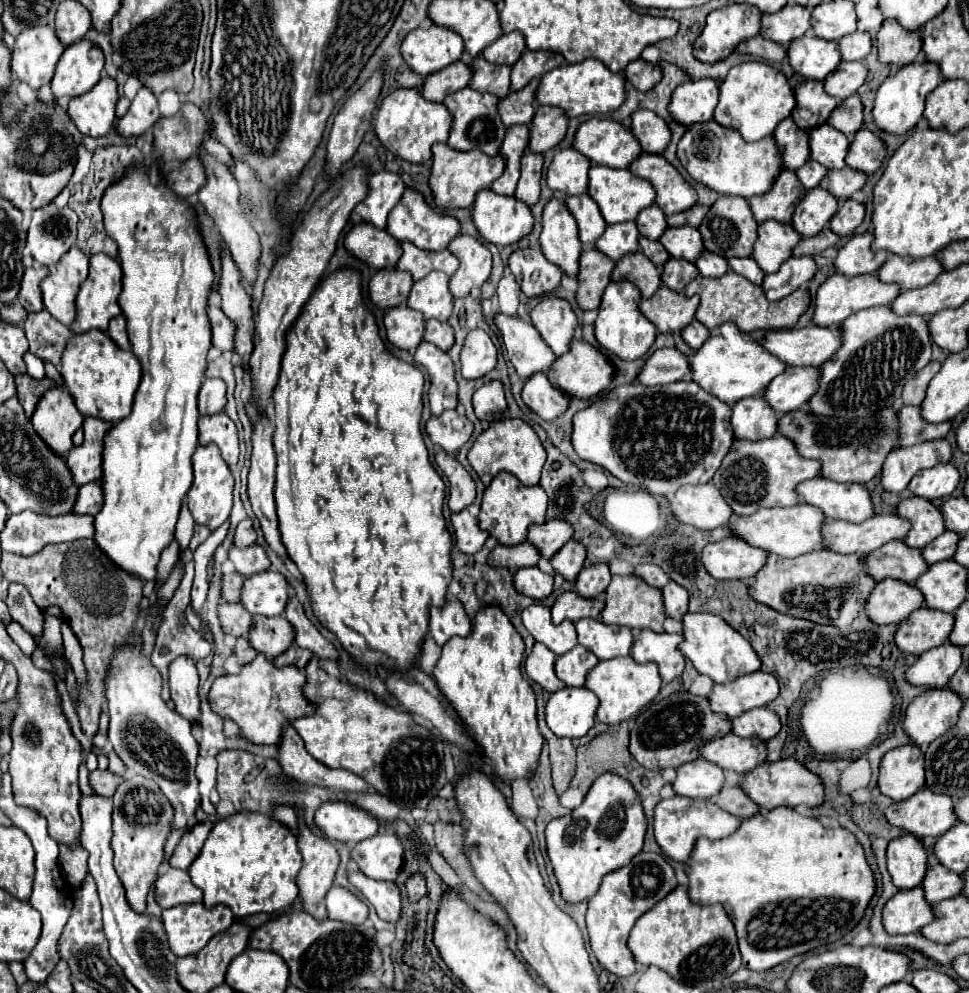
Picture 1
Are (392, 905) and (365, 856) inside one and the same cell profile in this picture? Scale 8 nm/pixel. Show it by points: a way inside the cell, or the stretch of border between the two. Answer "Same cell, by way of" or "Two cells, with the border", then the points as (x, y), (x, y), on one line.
Two cells, with the border (351, 860), (357, 865), (357, 868), (362, 873), (364, 873), (364, 875), (366, 875), (366, 877), (378, 881), (395, 882)

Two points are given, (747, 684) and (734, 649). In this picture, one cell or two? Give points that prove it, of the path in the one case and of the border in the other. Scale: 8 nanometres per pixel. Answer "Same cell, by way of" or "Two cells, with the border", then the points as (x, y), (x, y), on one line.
Two cells, with the border (715, 684), (729, 683), (730, 681), (733, 681), (734, 679), (741, 677), (742, 675), (747, 675), (748, 673), (753, 673), (754, 671), (762, 669)

